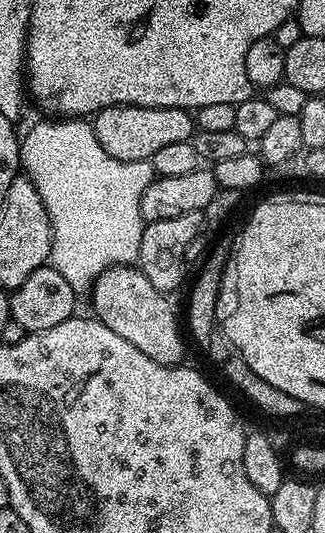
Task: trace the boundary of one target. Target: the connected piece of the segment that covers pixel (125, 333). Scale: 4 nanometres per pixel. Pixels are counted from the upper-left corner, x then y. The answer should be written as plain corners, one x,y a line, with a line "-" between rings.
119,267
102,273
92,287
94,293
93,316
103,321
116,335
128,339
132,347
140,347
148,359
154,359
161,365
183,364
186,345
182,342
184,329
180,317
174,314
167,298
144,279
144,275
134,267

